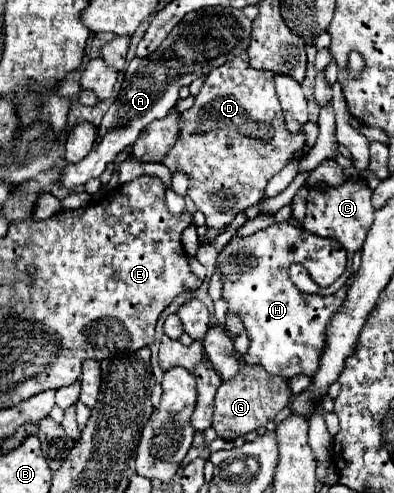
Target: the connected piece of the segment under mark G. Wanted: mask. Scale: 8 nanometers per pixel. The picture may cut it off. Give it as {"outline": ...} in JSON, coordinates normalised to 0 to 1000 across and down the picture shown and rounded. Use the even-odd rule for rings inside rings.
{"outline":[[[609,742],[589,775],[569,775],[543,807],[543,852],[538,868],[553,888],[594,892],[635,872],[670,868],[701,848],[701,840],[736,815],[736,791],[726,767],[690,767],[665,742]]]}

